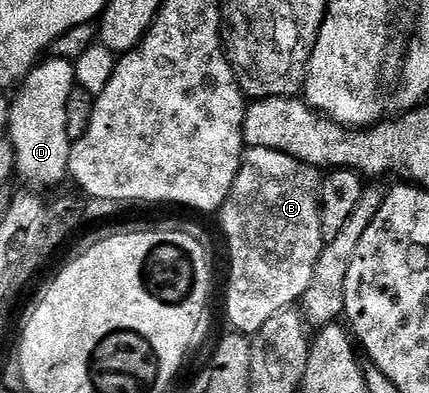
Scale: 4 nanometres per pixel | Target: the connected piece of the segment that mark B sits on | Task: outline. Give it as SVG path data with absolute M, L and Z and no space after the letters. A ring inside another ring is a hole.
M249 148L241 158L241 169L231 186L231 194L225 199L225 204L219 209L221 216L221 228L229 239L229 293L225 296L225 312L229 315L232 327L242 334L258 332L267 322L267 318L275 318L285 308L294 307L300 301L302 294L311 286L311 274L315 274L315 262L319 262L319 254L325 249L325 239L321 229L321 181L322 173L311 164L305 164L301 160L291 158L279 150L267 150L266 148Z

